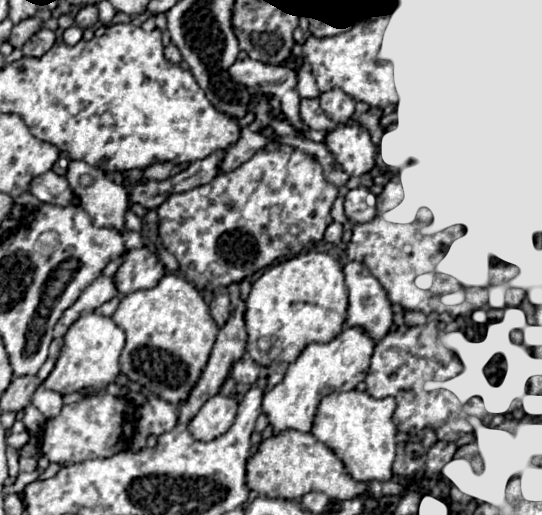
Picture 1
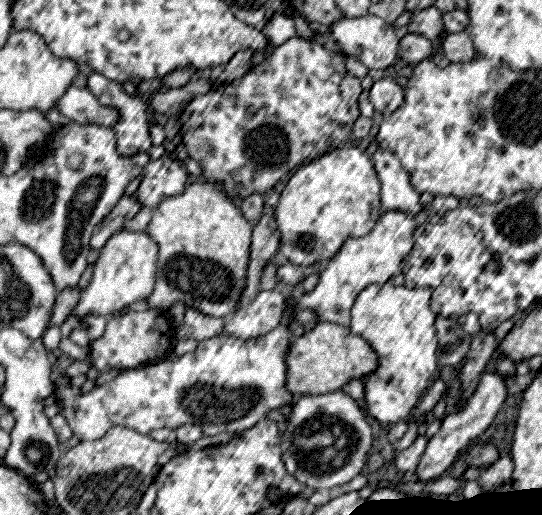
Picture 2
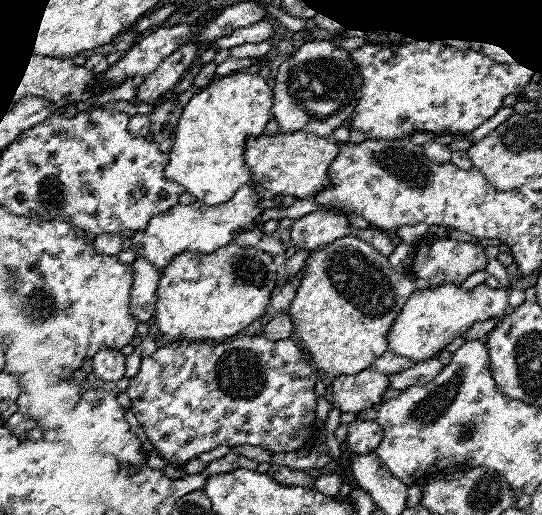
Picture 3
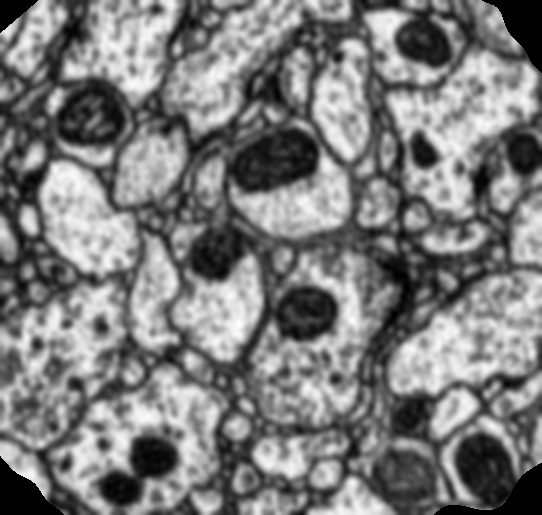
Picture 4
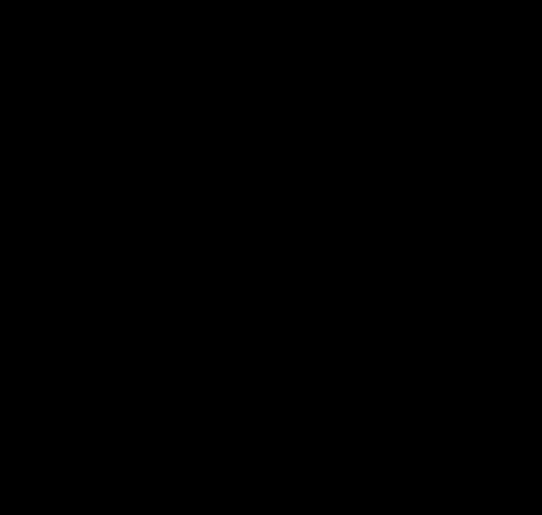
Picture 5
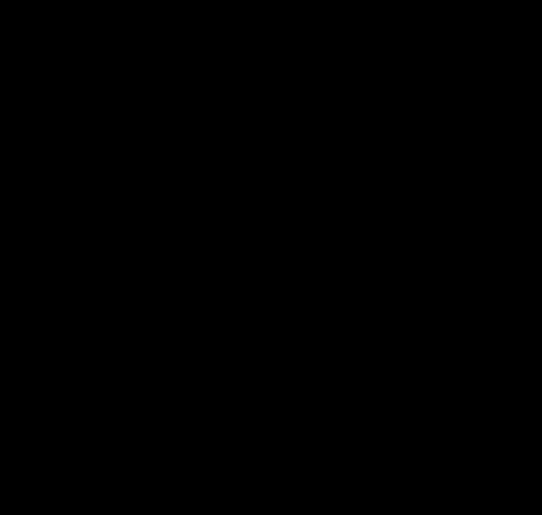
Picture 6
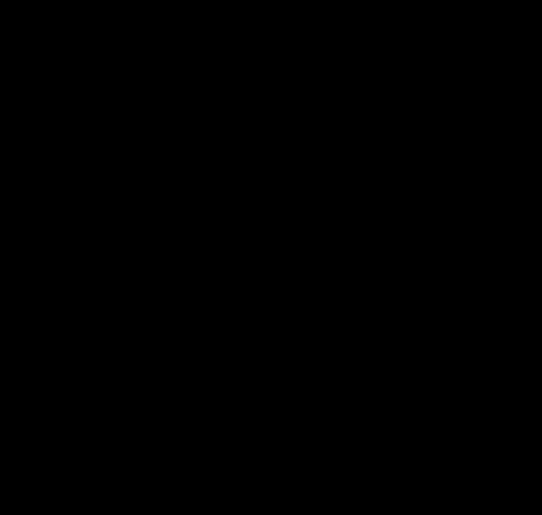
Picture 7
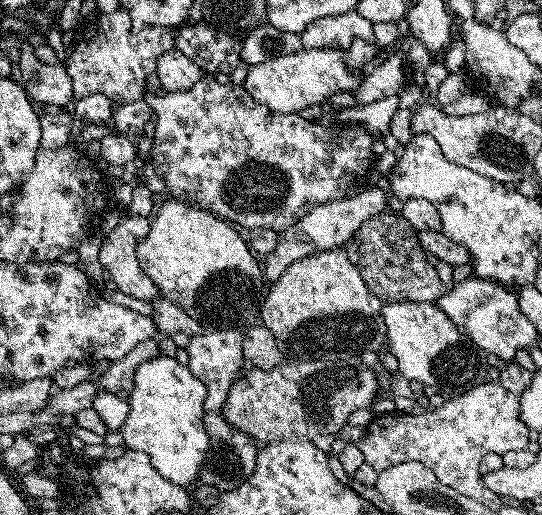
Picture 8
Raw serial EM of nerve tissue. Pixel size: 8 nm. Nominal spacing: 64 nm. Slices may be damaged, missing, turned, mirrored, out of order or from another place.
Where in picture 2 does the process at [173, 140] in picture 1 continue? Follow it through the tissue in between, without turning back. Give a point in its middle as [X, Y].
[174, 22]

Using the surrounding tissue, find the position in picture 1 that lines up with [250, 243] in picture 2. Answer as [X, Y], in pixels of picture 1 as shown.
[215, 340]

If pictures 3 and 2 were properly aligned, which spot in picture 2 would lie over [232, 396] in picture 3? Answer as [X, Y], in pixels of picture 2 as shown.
[266, 122]

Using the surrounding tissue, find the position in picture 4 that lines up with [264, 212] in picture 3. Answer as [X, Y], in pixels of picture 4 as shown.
[172, 217]

